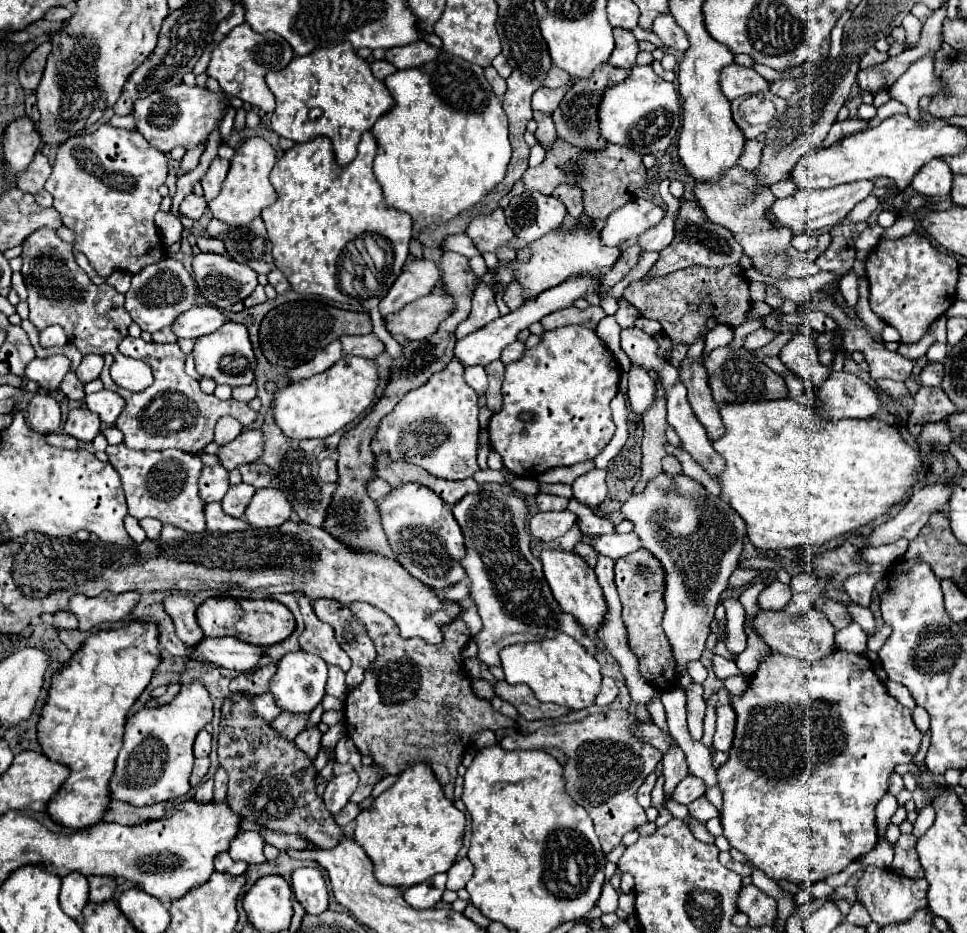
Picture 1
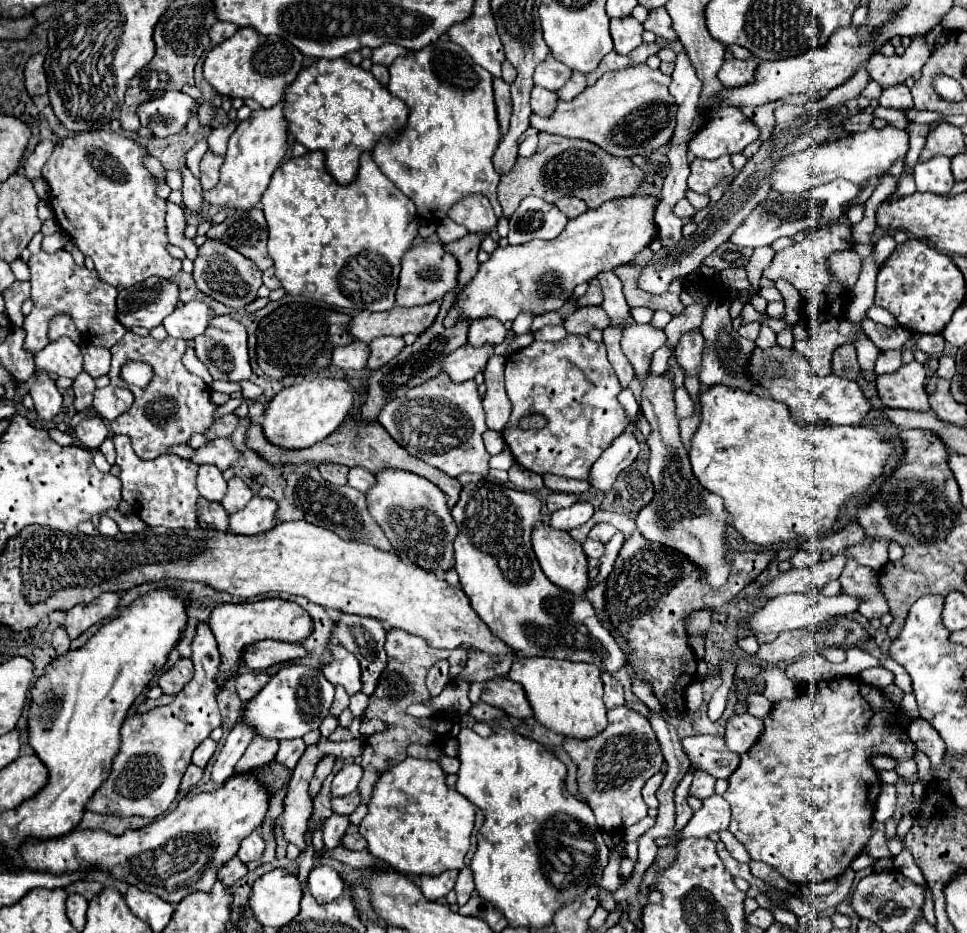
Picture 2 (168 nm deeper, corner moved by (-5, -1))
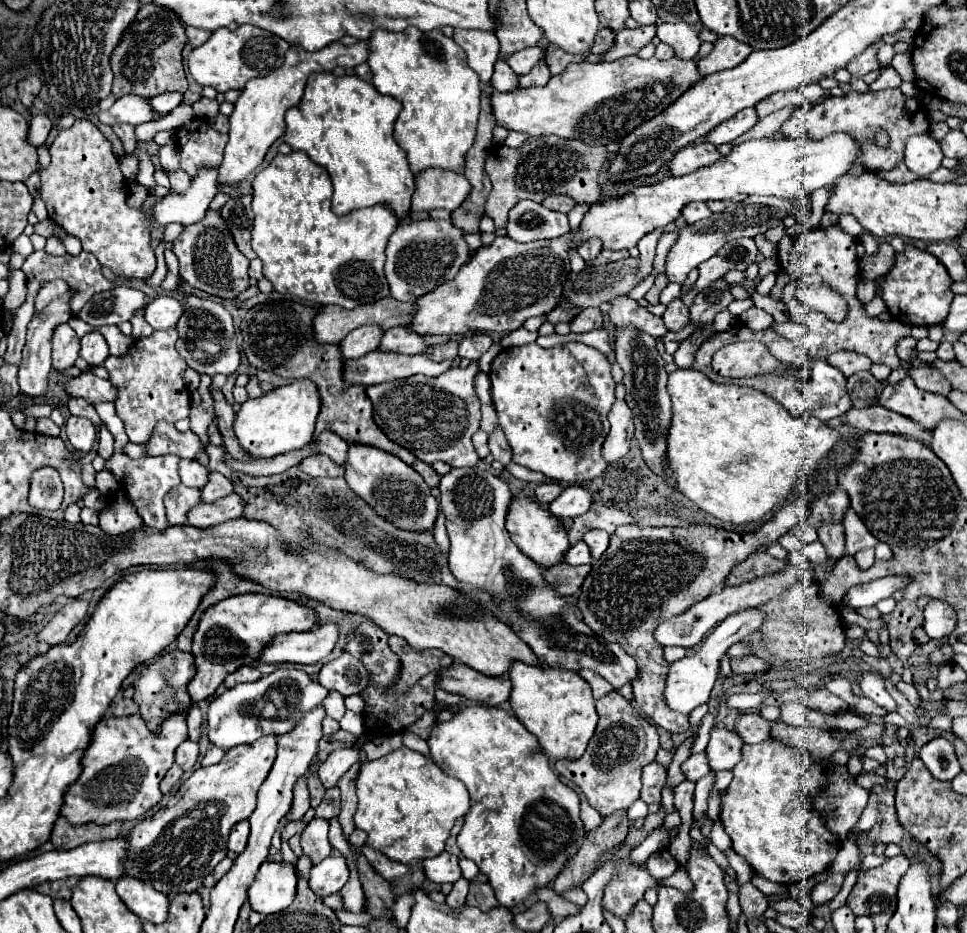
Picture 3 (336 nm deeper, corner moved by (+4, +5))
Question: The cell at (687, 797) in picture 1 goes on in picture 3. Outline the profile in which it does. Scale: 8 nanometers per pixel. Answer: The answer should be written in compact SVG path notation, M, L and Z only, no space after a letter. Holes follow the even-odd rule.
M706 751L690 755L690 757L682 763L682 771L684 771L684 775L686 775L688 781L698 781L700 777L704 777L704 775L710 771L710 765L708 765L708 761L706 761Z

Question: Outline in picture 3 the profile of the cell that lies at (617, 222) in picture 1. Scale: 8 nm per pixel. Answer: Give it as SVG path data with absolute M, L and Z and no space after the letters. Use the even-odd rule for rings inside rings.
M688 203L684 209L682 209L682 215L688 223L696 223L696 221L702 221L706 217L712 215L712 211L708 209L706 203Z

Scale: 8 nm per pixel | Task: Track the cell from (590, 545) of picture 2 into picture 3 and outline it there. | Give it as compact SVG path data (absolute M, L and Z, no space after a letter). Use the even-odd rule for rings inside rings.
M578 541L576 545L572 545L568 551L566 551L566 557L564 557L564 563L576 567L576 565L584 565L584 563L592 563L590 559L590 549L584 541Z

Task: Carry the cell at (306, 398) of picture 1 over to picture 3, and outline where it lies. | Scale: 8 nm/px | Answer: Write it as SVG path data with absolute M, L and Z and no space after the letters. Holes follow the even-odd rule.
M308 379L292 381L290 385L278 387L264 393L262 397L248 399L242 403L234 419L234 433L240 447L252 459L268 459L308 445L314 437L314 425L320 411L320 399L316 387Z

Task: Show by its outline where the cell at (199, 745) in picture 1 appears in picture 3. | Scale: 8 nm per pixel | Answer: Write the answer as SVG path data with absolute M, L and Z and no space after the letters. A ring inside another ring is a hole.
M184 741L178 749L176 749L176 755L174 755L174 761L184 769L188 771L198 759L198 743L196 741Z

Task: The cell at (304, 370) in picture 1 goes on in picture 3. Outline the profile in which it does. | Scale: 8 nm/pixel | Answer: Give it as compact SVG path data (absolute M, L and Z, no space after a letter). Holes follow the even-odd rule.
M366 325L366 327L354 329L340 343L342 355L346 359L356 359L356 357L362 357L364 353L370 353L370 351L378 349L382 333L384 333L384 329L376 327L376 325Z

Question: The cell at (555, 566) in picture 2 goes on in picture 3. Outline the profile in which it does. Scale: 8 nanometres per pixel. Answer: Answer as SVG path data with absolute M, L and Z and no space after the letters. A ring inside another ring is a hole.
M512 497L510 509L506 513L506 529L518 549L530 557L534 563L542 567L552 567L564 561L564 553L568 551L568 537L566 529L558 517L554 517L548 509L540 507L536 501L528 497Z

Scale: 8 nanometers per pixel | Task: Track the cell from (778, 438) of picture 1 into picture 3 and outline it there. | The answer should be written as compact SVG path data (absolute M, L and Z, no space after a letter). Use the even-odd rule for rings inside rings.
M676 369L674 373L670 373L670 377L668 377L668 393L672 397L672 421L670 421L670 429L668 429L668 435L666 435L666 461L668 461L668 467L674 471L674 487L684 497L688 497L696 507L706 511L708 515L712 515L716 519L722 519L722 521L728 521L728 523L734 523L734 525L762 523L772 511L782 507L784 503L795 497L798 492L807 490L808 485L804 481L799 481L800 473L804 473L808 479L817 477L819 475L818 461L824 459L828 455L828 451L838 441L836 429L822 423L820 419L814 419L814 417L790 417L790 413L786 413L786 409L782 409L782 405L778 405L774 399L758 393L756 389L740 387L740 385L718 385L718 383L706 379L704 373L694 371L694 369Z

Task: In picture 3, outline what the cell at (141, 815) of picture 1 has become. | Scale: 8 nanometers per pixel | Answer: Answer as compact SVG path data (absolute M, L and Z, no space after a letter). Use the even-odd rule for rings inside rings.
M58 817L52 829L50 843L56 849L74 849L78 845L84 845L88 841L106 841L106 839L116 839L120 835L122 823L110 823L106 827L88 823L88 825L70 825L64 817Z

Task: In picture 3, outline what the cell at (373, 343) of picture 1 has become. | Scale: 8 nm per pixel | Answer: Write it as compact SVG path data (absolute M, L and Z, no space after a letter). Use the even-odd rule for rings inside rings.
M392 327L384 333L380 349L384 351L394 351L394 353L408 353L408 355L418 355L426 351L426 343L420 335L410 333L406 327Z

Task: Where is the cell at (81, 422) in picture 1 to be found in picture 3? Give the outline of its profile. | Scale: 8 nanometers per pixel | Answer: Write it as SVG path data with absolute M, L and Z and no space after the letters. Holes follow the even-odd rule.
M70 417L66 421L66 435L70 445L78 451L78 453L90 453L94 449L96 443L96 429L88 419L82 417Z

